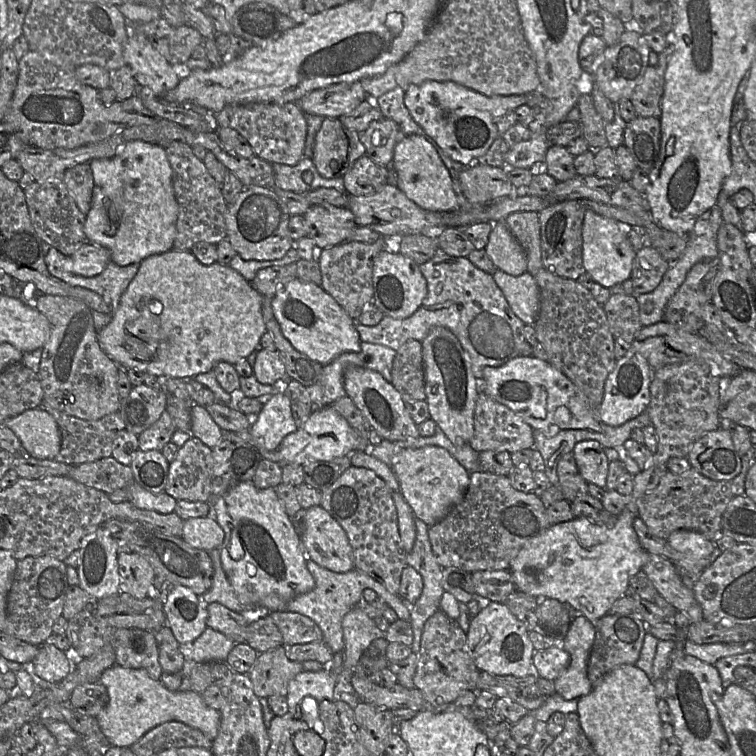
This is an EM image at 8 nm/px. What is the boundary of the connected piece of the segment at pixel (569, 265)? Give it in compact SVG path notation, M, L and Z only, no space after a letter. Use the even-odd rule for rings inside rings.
M579 200L558 201L538 212L540 224L541 259L544 268L572 280L586 272L583 266L582 224L586 207Z

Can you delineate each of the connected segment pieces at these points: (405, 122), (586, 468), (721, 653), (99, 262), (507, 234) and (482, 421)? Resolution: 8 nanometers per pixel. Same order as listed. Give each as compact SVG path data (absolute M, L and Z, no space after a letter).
M396 87L378 97L374 102L381 111L383 117L395 121L405 135L422 135L429 142L428 135L411 117L404 104L404 90Z
M583 440L576 443L572 450L582 478L601 488L605 488L609 465L603 449L597 441Z
M686 639L684 644L685 654L695 656L708 664L714 664L722 657L743 654L754 650L755 641L747 641L745 643L697 644Z
M86 243L71 256L73 274L92 277L102 273L111 261L110 251L100 245Z
M493 222L484 250L495 267L509 275L519 276L527 271L526 254L503 222Z
M480 390L474 410L474 434L469 440L470 447L477 451L517 452L533 448L533 428L507 406L497 402Z

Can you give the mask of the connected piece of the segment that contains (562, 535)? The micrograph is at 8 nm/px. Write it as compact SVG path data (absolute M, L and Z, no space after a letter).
M626 507L616 516L613 525L599 525L585 518L550 525L528 542L511 561L508 571L517 590L537 599L552 598L581 612L590 621L606 615L613 603L625 596L632 576L642 570L649 553L641 546L633 528L635 515Z

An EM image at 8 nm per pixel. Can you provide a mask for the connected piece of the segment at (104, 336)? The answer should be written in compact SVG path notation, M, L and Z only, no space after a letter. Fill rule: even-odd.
M171 249L160 254L149 256L140 263L139 269L122 295L110 323L97 333L98 342L103 351L116 363L127 369L135 369L143 373L150 373L161 377L194 378L198 374L207 373L219 362L236 364L240 359L247 359L253 352L258 351L262 335L267 331L263 314L261 295L239 272L228 265L214 263L203 265L190 251Z

